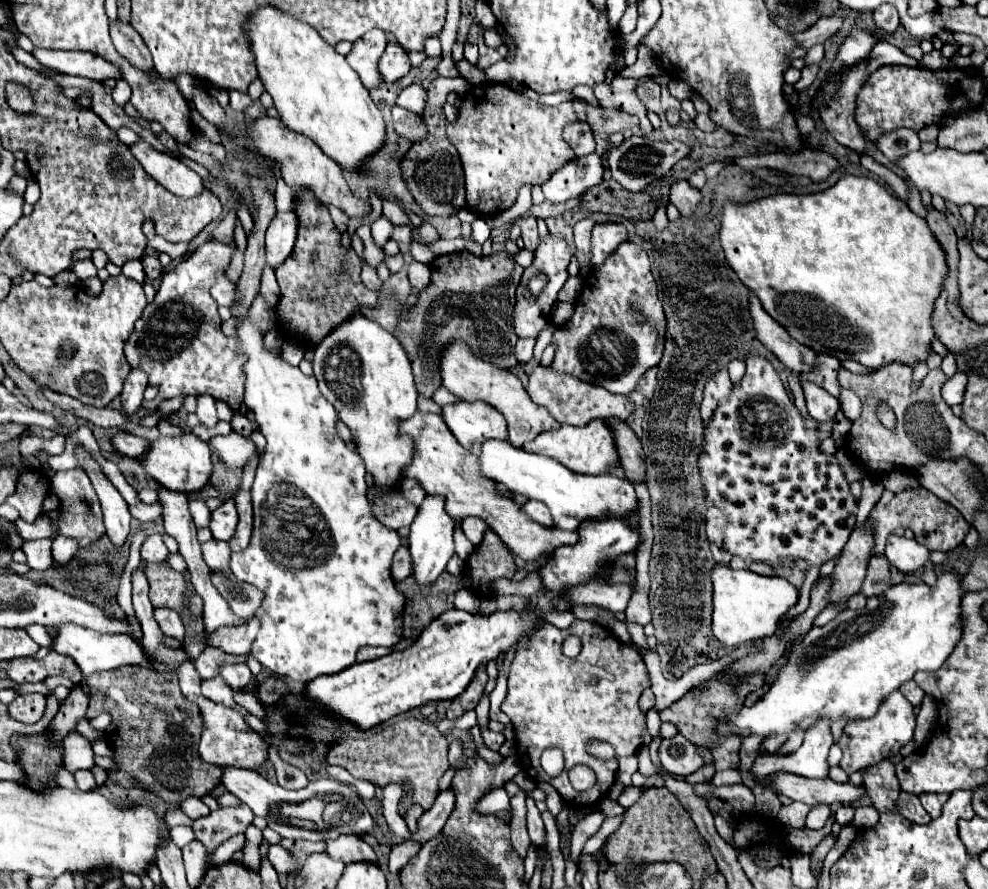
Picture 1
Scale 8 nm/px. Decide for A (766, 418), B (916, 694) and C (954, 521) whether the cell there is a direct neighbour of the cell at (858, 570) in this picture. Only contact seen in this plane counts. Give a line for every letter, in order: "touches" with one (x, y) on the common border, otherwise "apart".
A: touches (848, 539)
B: apart
C: touches (871, 535)

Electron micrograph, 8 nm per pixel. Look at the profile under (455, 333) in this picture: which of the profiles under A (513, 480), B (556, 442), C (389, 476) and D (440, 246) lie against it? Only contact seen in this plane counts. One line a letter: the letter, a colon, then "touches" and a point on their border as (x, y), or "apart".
A: apart
B: apart
C: touches (409, 362)
D: touches (452, 253)

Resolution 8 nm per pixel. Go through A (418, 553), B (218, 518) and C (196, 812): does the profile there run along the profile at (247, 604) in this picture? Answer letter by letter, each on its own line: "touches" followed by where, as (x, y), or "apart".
A: apart
B: apart
C: apart

